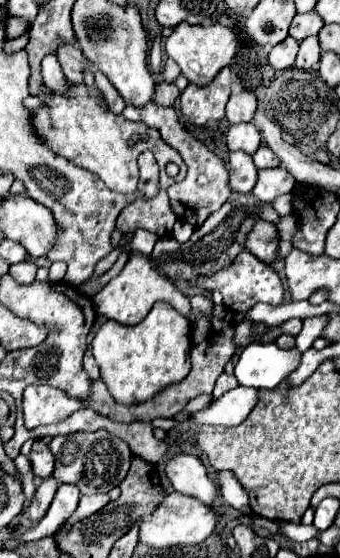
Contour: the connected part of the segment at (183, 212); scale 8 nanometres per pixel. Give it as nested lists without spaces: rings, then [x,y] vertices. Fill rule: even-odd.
[[[147,103],[141,107],[135,105],[127,105],[121,113],[125,119],[129,121],[143,121],[147,125],[153,125],[161,131],[161,137],[181,153],[187,169],[187,175],[181,183],[175,183],[169,187],[169,199],[173,205],[173,211],[177,213],[179,219],[189,221],[191,225],[201,225],[203,219],[209,215],[209,209],[219,209],[221,203],[225,203],[231,195],[231,189],[227,185],[229,181],[229,173],[225,169],[225,163],[213,153],[209,151],[201,141],[197,141],[185,127],[181,127],[181,123],[177,121],[177,113],[171,107],[161,107],[157,103]]]

